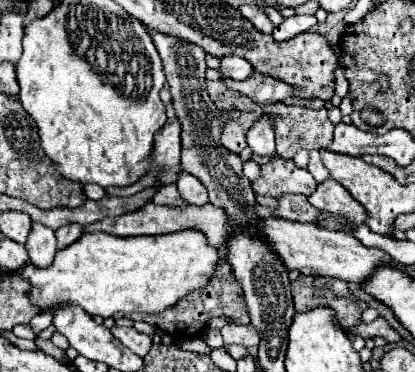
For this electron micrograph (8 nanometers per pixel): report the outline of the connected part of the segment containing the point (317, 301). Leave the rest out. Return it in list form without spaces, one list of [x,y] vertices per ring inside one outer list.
[[[299,276],[295,282],[291,282],[291,292],[293,292],[293,302],[297,312],[329,306],[335,310],[335,316],[345,330],[349,326],[359,324],[361,312],[367,308],[363,302],[351,296],[347,282],[337,278]]]

